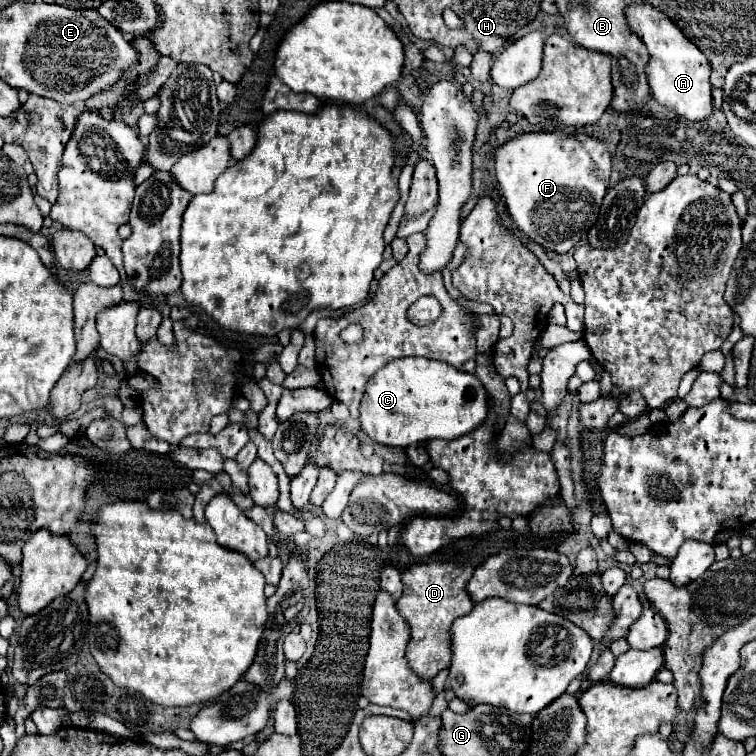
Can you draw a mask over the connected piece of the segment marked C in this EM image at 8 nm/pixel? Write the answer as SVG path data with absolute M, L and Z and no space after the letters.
M401 357L381 367L365 385L359 405L361 431L375 443L409 447L427 439L457 439L487 417L487 391L475 375L423 357Z

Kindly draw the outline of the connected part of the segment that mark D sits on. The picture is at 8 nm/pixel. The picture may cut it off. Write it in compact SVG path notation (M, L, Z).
M429 563L411 565L403 571L403 595L397 601L399 615L407 621L411 639L407 647L407 663L413 673L423 681L433 681L435 675L449 667L449 627L457 617L467 615L475 605L465 591L465 585L473 571L457 571L453 563Z

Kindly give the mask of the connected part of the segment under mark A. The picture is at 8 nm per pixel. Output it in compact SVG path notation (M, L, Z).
M633 3L625 7L625 19L629 29L645 43L649 51L649 63L645 67L647 83L653 97L667 109L683 115L689 121L705 119L711 109L711 65L705 55L681 33L681 29L661 11L649 7L649 3Z

